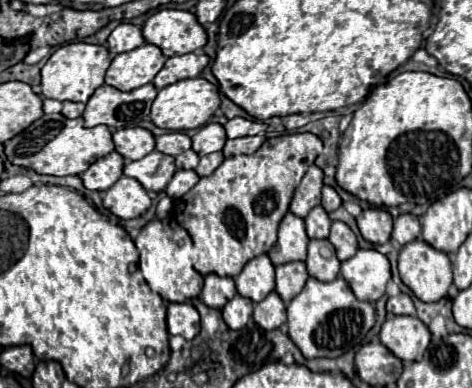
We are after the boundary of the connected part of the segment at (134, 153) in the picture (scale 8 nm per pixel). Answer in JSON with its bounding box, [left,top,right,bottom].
[113,127,155,161]

